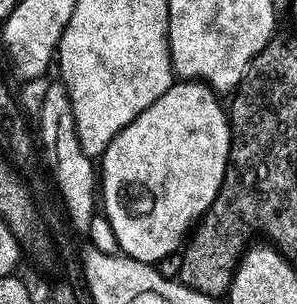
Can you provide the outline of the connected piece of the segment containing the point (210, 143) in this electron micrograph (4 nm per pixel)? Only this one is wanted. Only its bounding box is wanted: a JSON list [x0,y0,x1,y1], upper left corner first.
[101,81,231,264]

